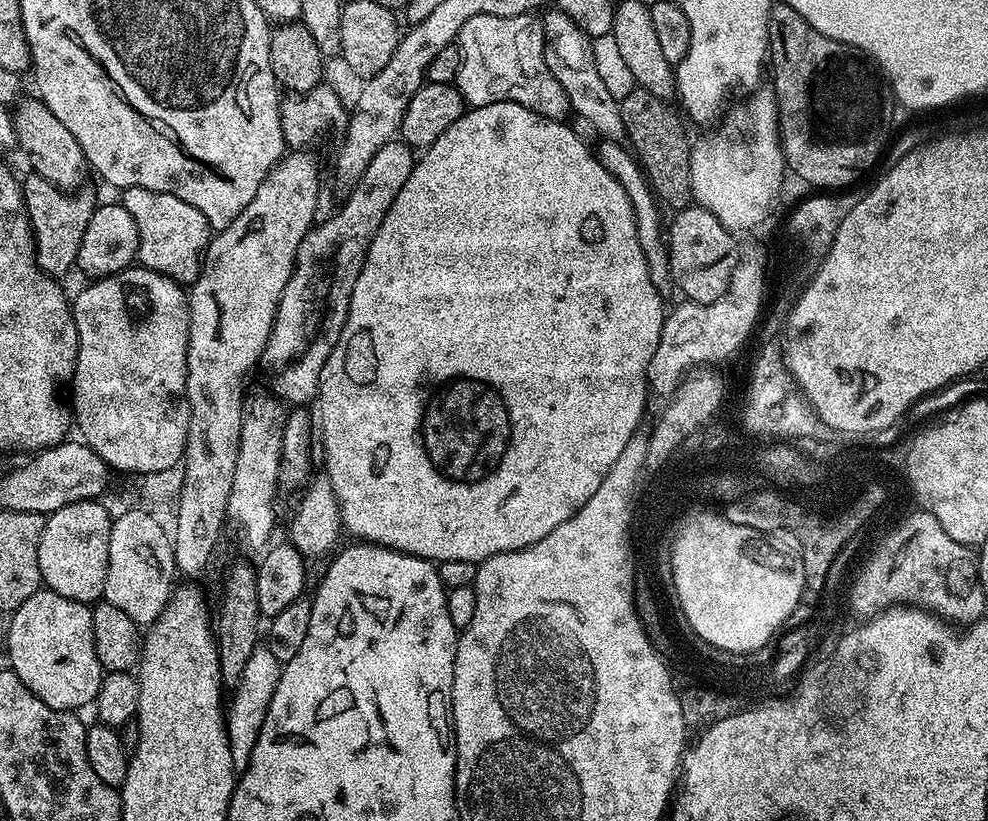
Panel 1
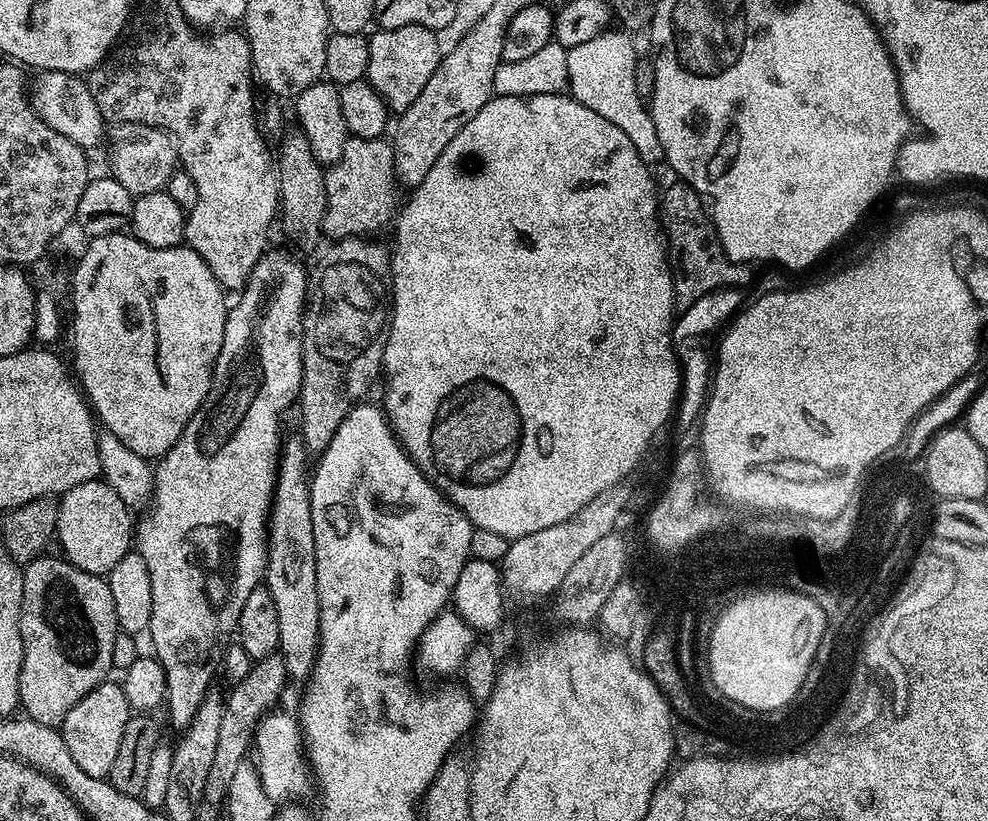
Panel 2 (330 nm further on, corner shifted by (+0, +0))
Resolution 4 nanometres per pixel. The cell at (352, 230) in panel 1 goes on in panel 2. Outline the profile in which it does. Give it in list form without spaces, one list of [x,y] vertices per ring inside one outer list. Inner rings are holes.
[[[265,251],[260,261],[254,266],[250,278],[245,282],[239,293],[240,301],[229,307],[226,318],[226,330],[222,338],[222,350],[216,359],[212,371],[210,390],[202,402],[202,406],[190,418],[186,430],[174,442],[174,446],[165,456],[159,457],[152,477],[152,498],[150,507],[139,517],[134,528],[134,548],[139,552],[142,562],[146,562],[146,570],[150,570],[150,594],[152,595],[152,613],[148,623],[147,635],[152,636],[152,648],[162,670],[166,674],[166,709],[168,720],[177,730],[190,726],[198,706],[204,701],[213,687],[212,679],[221,671],[224,652],[227,650],[234,633],[237,631],[242,614],[242,606],[246,606],[246,598],[250,598],[252,591],[261,587],[265,579],[265,568],[268,560],[268,520],[272,508],[272,496],[275,494],[277,468],[280,464],[282,435],[280,436],[280,415],[288,407],[297,403],[300,395],[300,383],[304,373],[304,301],[308,298],[309,273],[304,272],[304,264],[291,251]]]

